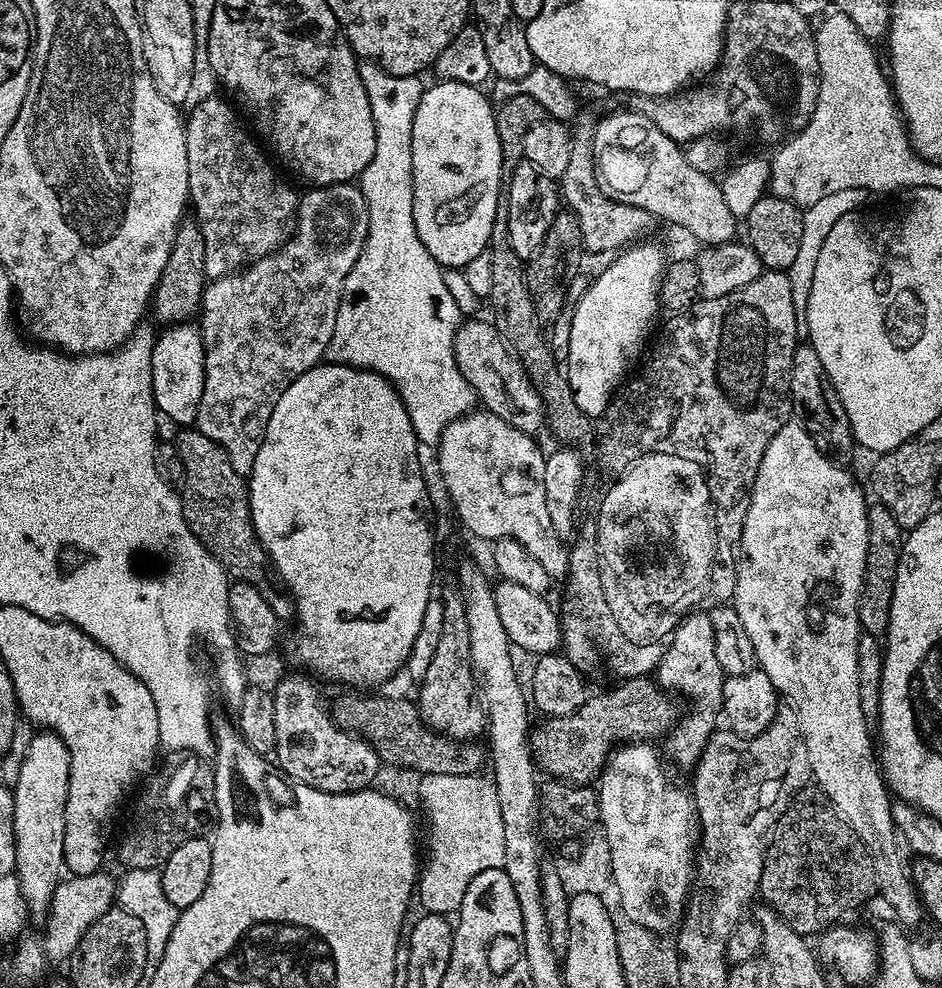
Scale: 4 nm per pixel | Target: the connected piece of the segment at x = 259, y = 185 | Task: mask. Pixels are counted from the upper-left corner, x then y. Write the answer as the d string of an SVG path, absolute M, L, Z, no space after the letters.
M215 95L195 105L189 116L187 113L184 129L188 163L188 199L191 211L196 211L194 219L202 230L202 242L206 242L204 275L208 278L230 276L241 271L252 261L275 252L284 243L286 233L293 227L298 203L298 192L272 169L273 161L264 157L265 149L260 149L252 141L253 133L248 133L240 125L240 120L236 117L237 109L227 99L220 99L219 95Z

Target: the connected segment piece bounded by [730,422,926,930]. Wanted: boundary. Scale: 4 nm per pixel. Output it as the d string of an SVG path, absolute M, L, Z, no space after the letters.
M789 422L782 426L782 430L778 430L778 434L774 434L774 438L770 438L770 446L766 450L764 465L760 470L760 476L756 484L756 493L753 497L753 504L751 508L751 512L748 516L747 527L742 529L742 534L740 535L740 542L738 545L739 552L739 560L736 566L736 589L734 590L734 594L732 595L732 599L730 604L732 607L736 609L738 617L741 618L743 623L743 629L746 630L747 637L750 638L750 642L753 643L753 649L756 651L756 663L758 665L759 671L764 672L766 674L766 678L770 678L770 682L772 685L776 687L777 693L787 703L791 704L793 710L798 714L798 722L802 726L802 738L806 738L806 754L810 754L810 770L812 771L811 779L814 781L815 787L819 788L820 791L825 792L828 795L828 800L832 803L833 808L836 809L836 813L841 816L843 820L846 821L849 826L854 830L854 834L858 834L858 838L863 842L866 846L866 850L870 854L870 858L874 862L874 874L876 875L876 891L882 897L884 895L884 900L886 903L892 907L892 912L897 921L905 929L911 930L911 928L916 928L920 924L920 919L925 919L926 913L924 911L923 905L920 903L919 895L916 891L915 885L912 882L912 877L910 875L909 869L906 867L906 860L904 864L904 852L905 849L902 847L901 837L898 835L896 831L896 823L892 821L892 805L894 803L893 797L890 795L889 789L886 787L886 781L884 779L883 771L878 763L877 753L874 751L874 736L870 733L870 726L866 722L866 718L862 714L862 702L858 702L858 642L860 641L860 637L862 635L862 629L860 627L859 622L859 592L860 587L863 586L863 578L864 578L864 567L867 564L867 550L868 550L868 510L869 505L867 503L864 504L864 492L862 489L856 485L856 480L851 476L850 473L847 472L846 469L840 468L841 466L837 461L831 460L829 456L824 456L822 454L822 450L818 450L818 446L814 446L814 442L810 438L810 434L804 429L802 425L798 422Z

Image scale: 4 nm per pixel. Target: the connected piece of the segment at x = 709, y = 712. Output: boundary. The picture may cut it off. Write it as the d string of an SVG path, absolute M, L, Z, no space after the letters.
M696 610L693 611L691 614L685 615L683 619L681 619L679 626L676 627L675 632L672 633L670 637L670 643L667 645L667 647L664 648L664 656L660 660L660 666L656 669L654 673L655 679L658 681L660 687L667 690L669 693L677 694L676 692L681 692L682 695L689 696L689 698L692 700L701 700L701 702L704 703L694 705L693 708L689 710L689 712L687 709L687 711L685 711L683 715L681 715L680 719L676 721L676 724L675 726L673 726L671 732L667 733L667 735L665 735L662 740L662 743L664 743L664 748L662 747L663 755L667 757L669 761L671 761L670 759L672 759L678 767L688 768L687 770L695 769L696 763L700 761L700 755L702 754L704 747L706 746L706 742L709 740L709 738L712 737L712 733L717 731L718 724L716 724L716 716L718 720L718 713L724 707L724 682L726 679L726 675L722 670L722 667L718 664L718 659L715 653L714 646L714 626L711 625L711 620L711 615L709 615L707 611L704 612L704 610Z

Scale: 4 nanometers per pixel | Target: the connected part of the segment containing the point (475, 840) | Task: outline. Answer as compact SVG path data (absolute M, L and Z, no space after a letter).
M430 774L419 777L416 792L428 819L428 861L418 872L418 904L428 914L452 914L466 898L466 886L482 870L503 868L506 830L498 806L495 783L483 775Z

